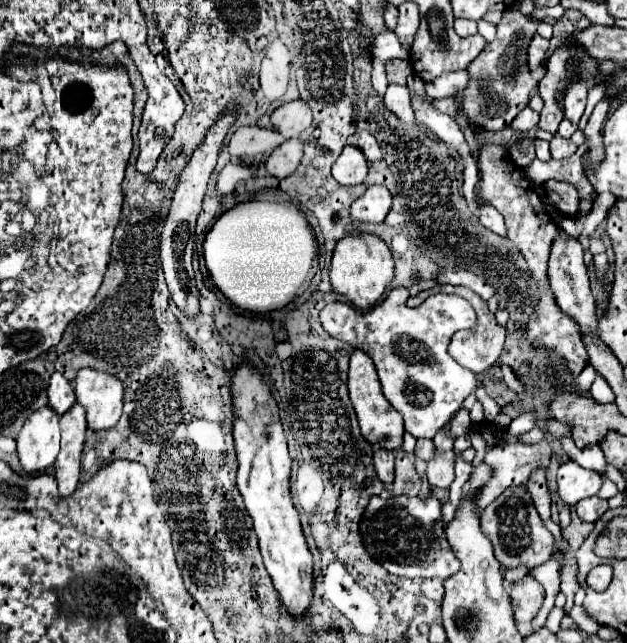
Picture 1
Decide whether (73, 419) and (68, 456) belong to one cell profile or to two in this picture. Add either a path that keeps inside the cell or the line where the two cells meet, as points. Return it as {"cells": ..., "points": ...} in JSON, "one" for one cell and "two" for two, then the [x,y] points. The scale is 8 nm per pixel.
{"cells":"one","points":[[78,438]]}

